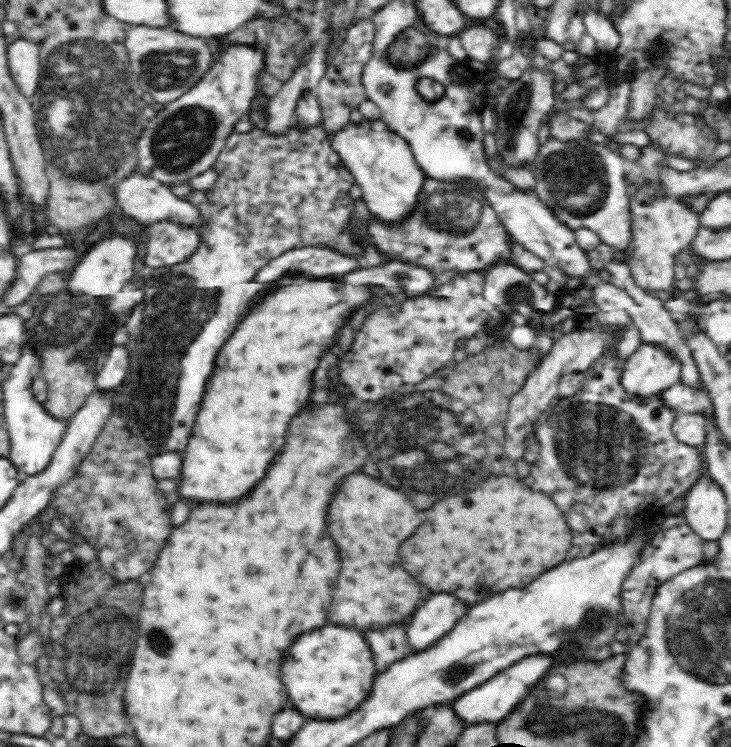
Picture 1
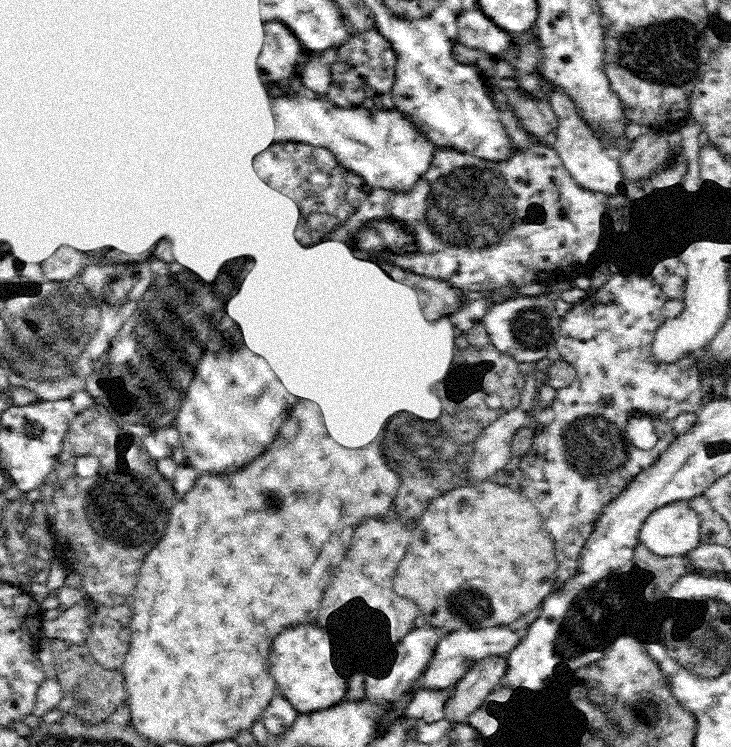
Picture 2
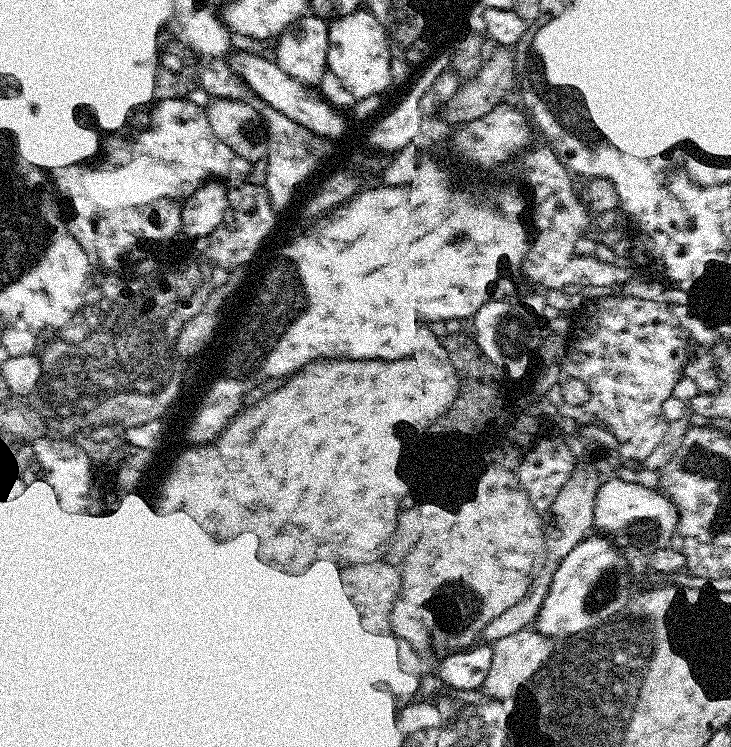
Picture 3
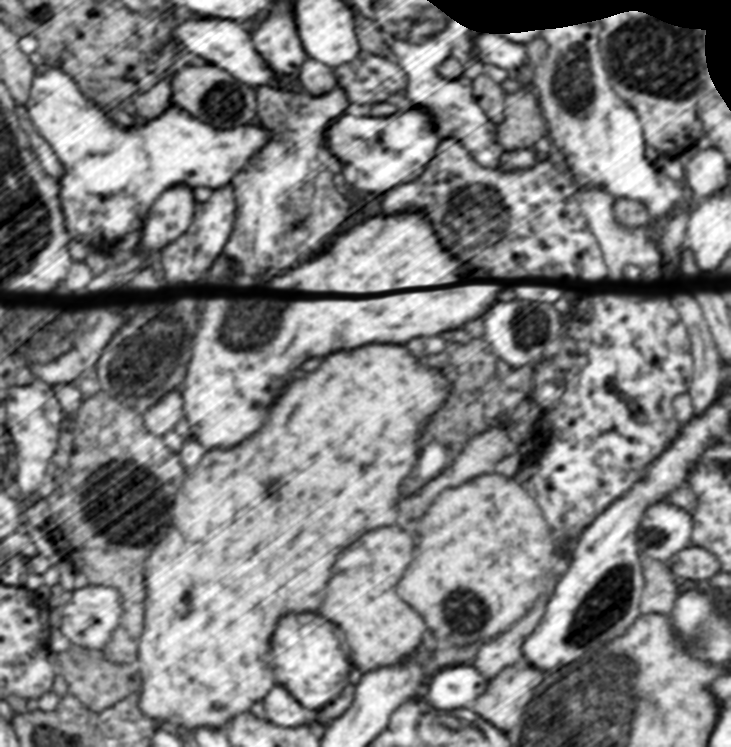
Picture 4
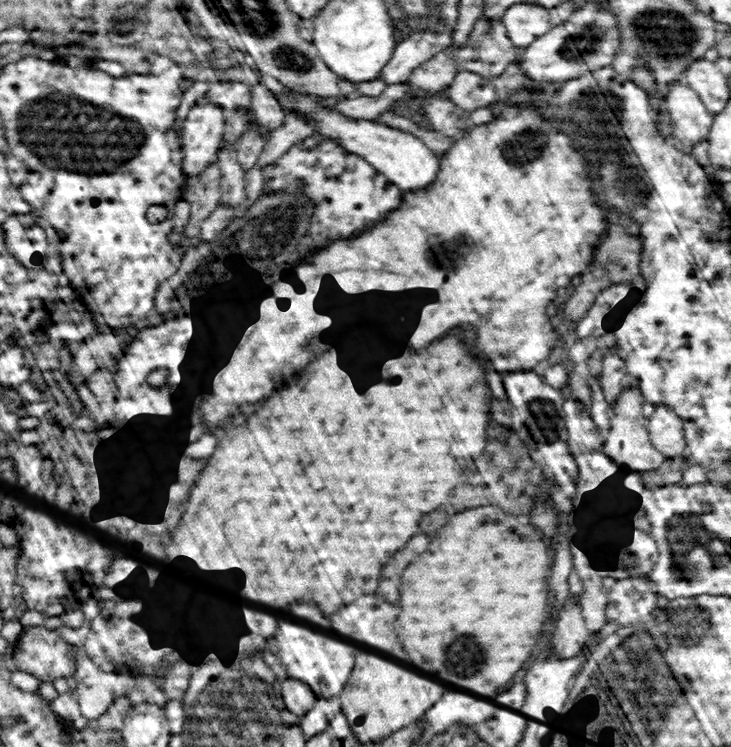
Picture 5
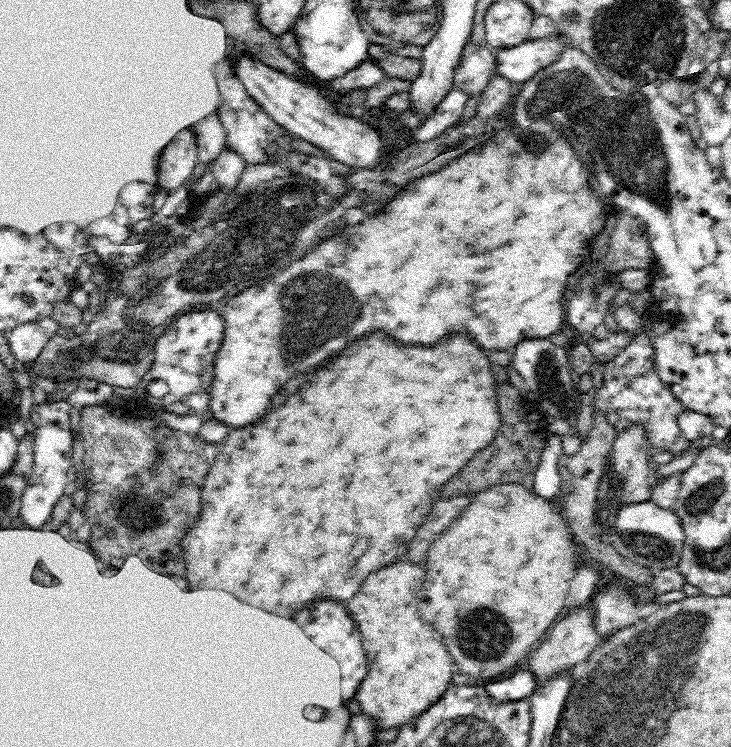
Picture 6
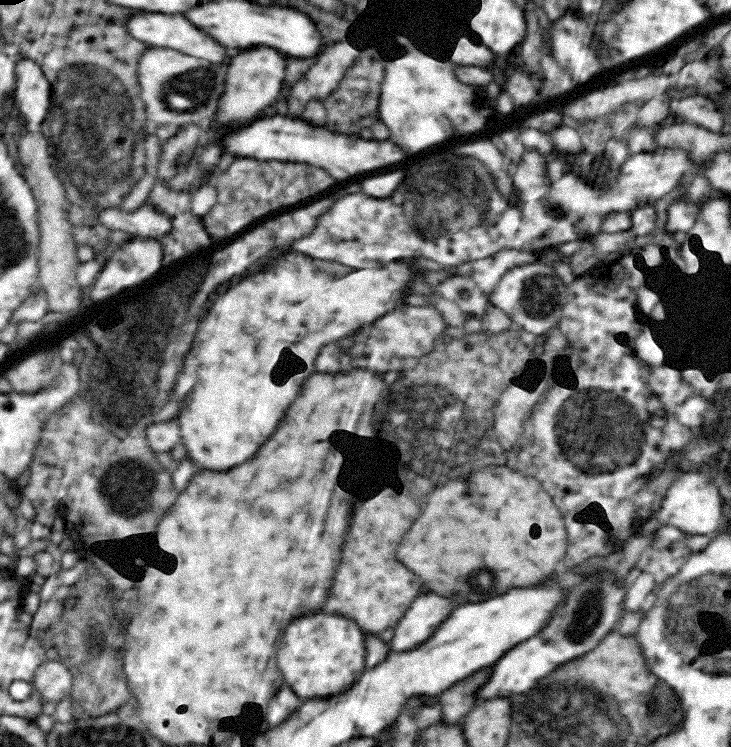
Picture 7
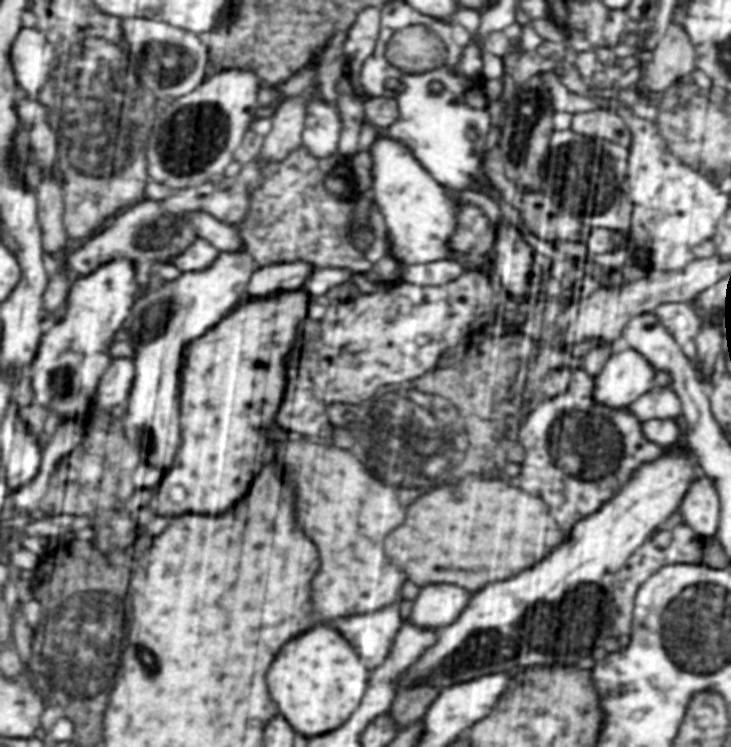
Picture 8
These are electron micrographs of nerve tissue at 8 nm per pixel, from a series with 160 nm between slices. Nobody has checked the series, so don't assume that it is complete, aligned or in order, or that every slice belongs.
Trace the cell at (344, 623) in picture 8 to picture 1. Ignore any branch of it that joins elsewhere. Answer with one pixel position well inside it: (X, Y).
(389, 646)

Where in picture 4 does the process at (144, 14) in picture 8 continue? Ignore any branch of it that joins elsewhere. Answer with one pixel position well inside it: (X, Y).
(225, 45)

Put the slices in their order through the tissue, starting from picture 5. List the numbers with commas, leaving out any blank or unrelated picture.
5, 6, 3, 4, 2, 7, 1, 8

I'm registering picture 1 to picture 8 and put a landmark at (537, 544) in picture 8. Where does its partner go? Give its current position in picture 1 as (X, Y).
(549, 544)

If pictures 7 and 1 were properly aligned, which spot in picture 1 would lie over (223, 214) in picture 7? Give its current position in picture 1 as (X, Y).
(215, 192)

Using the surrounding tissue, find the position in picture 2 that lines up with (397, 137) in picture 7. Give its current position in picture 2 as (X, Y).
(400, 112)

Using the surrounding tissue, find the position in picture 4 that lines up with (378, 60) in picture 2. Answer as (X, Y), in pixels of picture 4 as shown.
(378, 69)

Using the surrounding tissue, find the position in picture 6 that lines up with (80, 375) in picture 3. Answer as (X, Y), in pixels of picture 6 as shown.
(70, 338)

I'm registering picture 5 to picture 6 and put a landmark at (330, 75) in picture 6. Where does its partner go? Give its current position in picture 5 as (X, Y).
(345, 73)

